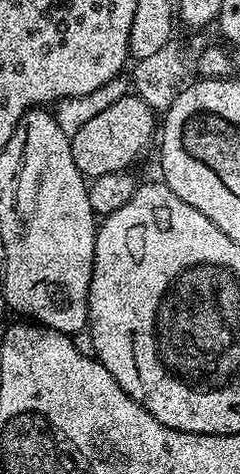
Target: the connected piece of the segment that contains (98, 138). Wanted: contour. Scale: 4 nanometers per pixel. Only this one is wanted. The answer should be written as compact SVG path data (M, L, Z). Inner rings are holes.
M126 96L115 100L115 104L110 104L108 108L103 108L103 112L98 112L79 132L75 132L69 139L71 144L71 157L75 160L75 168L85 175L86 179L92 180L99 176L107 176L107 172L119 172L129 170L144 156L149 150L149 145L154 145L155 135L159 130L159 118L155 111L143 99L138 96Z

